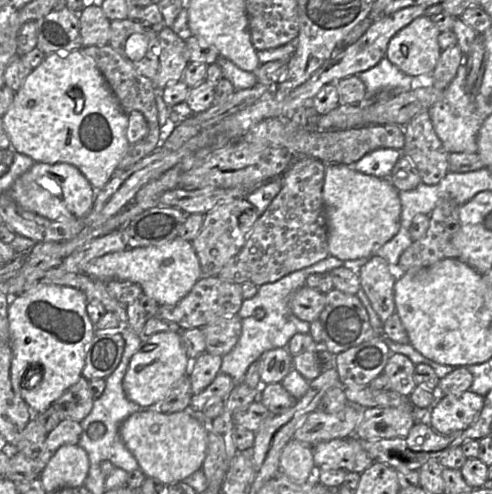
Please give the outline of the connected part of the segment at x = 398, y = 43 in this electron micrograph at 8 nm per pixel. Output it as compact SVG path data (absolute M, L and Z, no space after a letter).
M418 17L391 38L385 56L405 74L417 80L426 79L442 52L439 34L430 17Z

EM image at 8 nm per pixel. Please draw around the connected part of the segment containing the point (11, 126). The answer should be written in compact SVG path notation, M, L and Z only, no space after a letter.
M80 49L73 50L69 53L50 53L46 55L41 64L31 71L24 79L21 87L15 92L14 100L9 110L2 116L2 121L13 150L29 156L35 163L69 163L81 171L96 191L102 189L118 171L119 163L130 146L126 135L128 128L128 113L120 105L95 61L91 57L85 55Z

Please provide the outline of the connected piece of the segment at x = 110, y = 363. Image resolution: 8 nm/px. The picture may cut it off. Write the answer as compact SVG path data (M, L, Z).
M120 329L95 332L86 353L82 376L88 380L106 379L119 365L124 347Z

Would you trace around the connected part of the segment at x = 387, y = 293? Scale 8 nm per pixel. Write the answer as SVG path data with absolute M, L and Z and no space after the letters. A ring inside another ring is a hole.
M379 256L371 257L358 271L360 288L365 292L382 324L396 312L395 278L388 262Z

